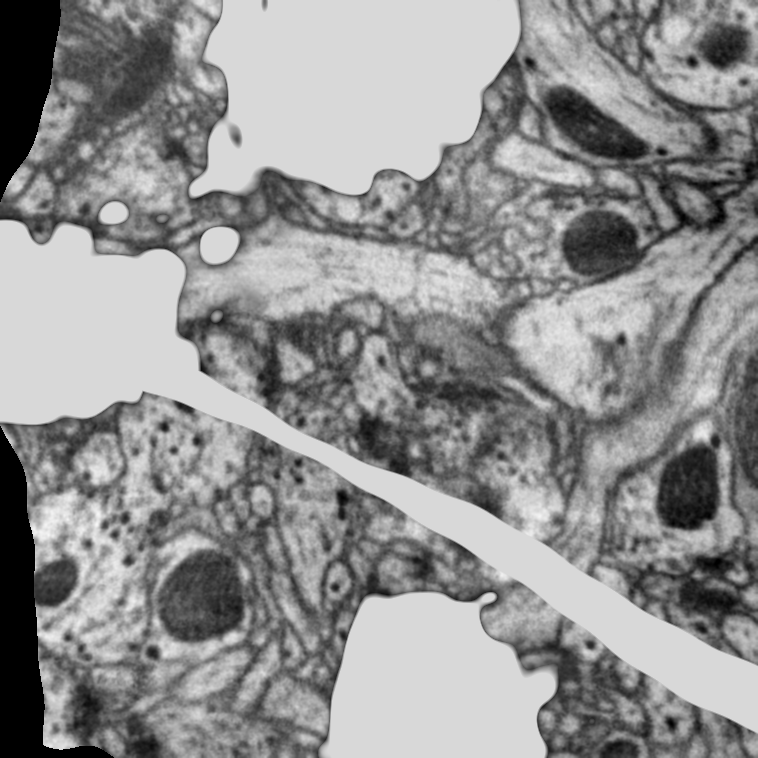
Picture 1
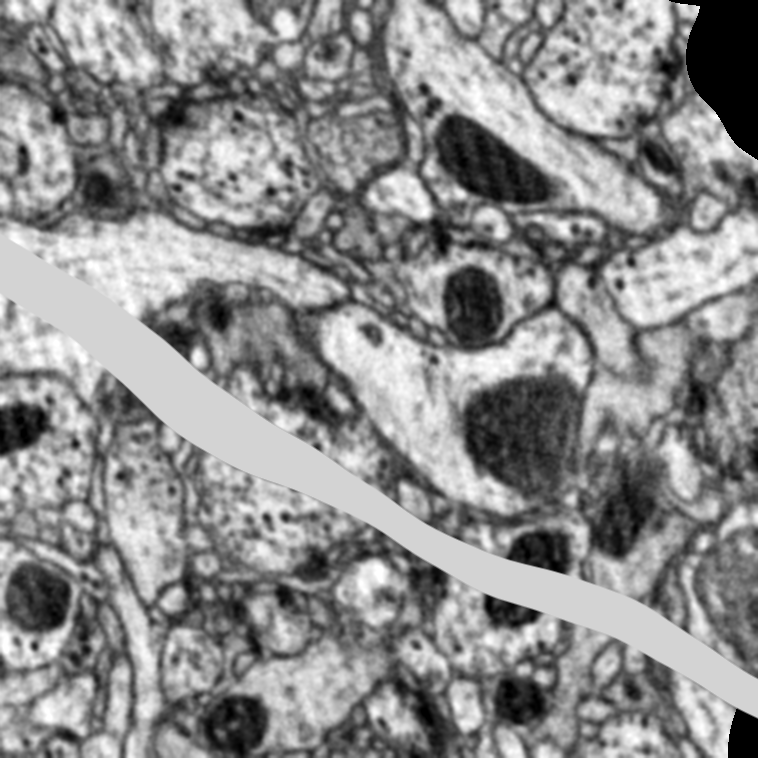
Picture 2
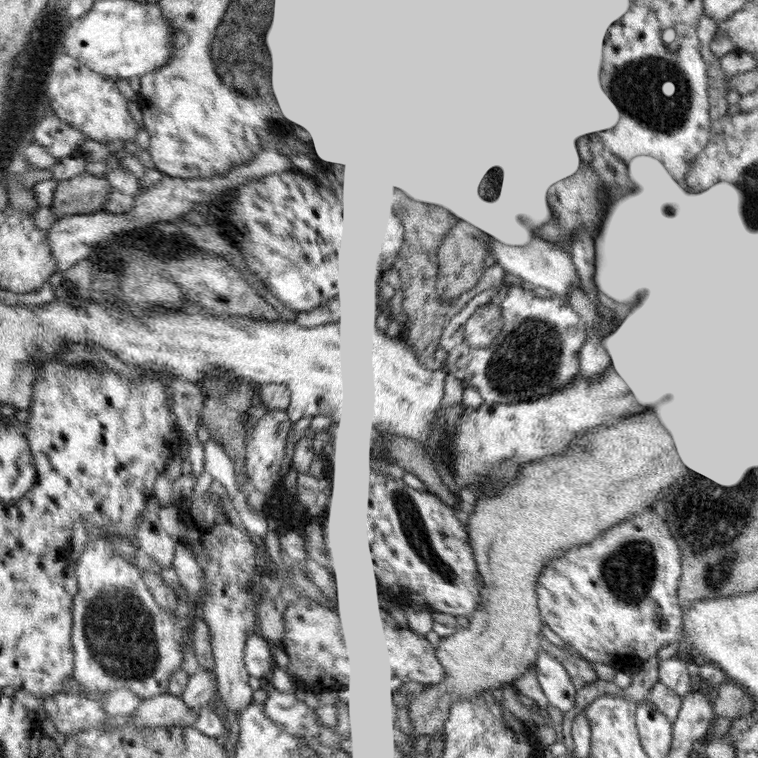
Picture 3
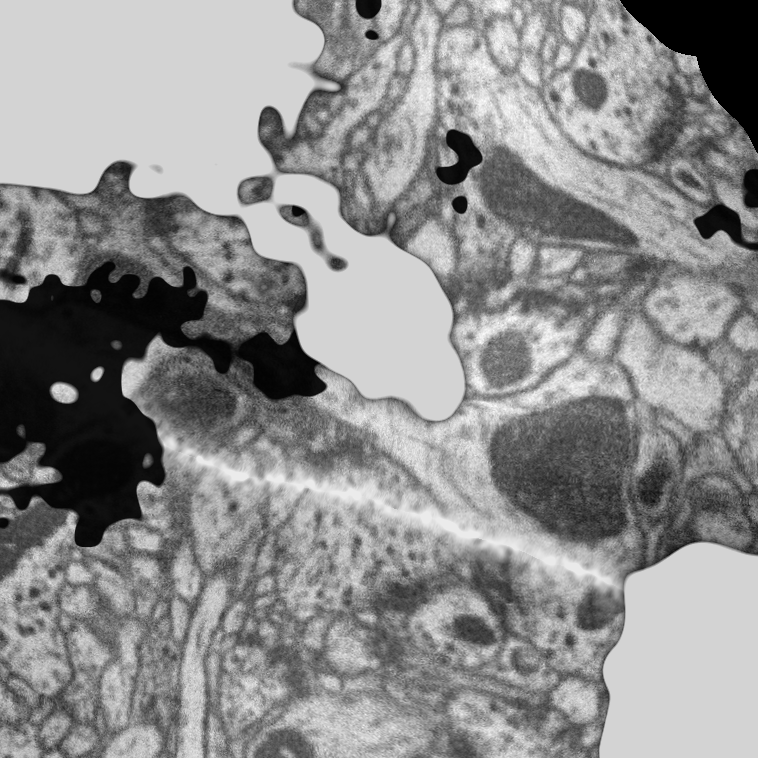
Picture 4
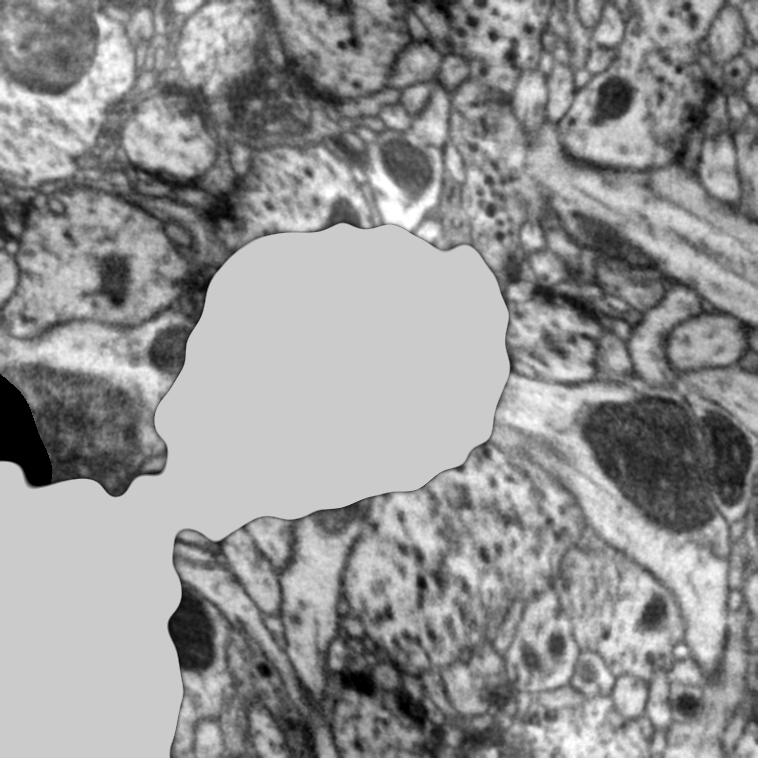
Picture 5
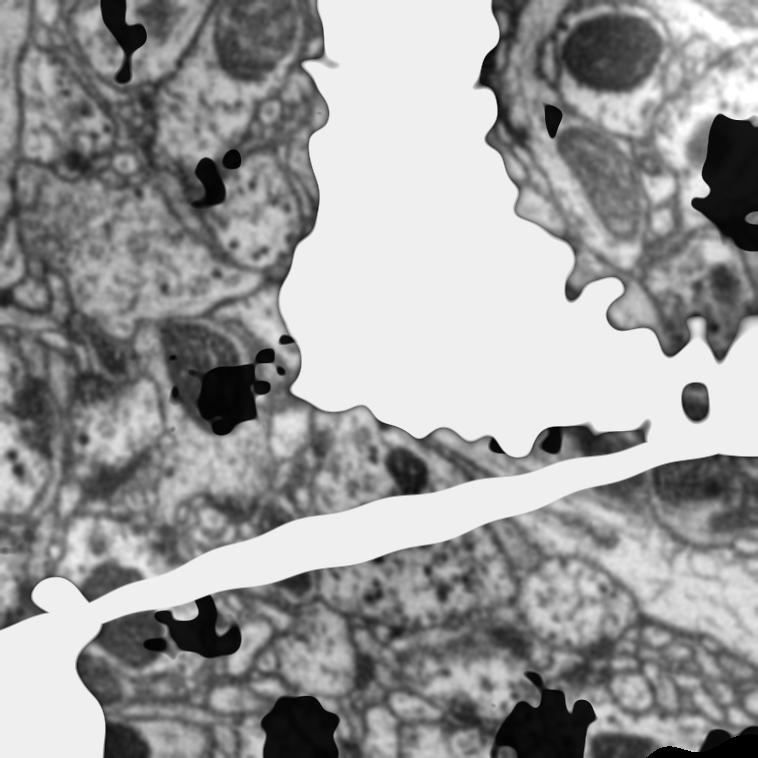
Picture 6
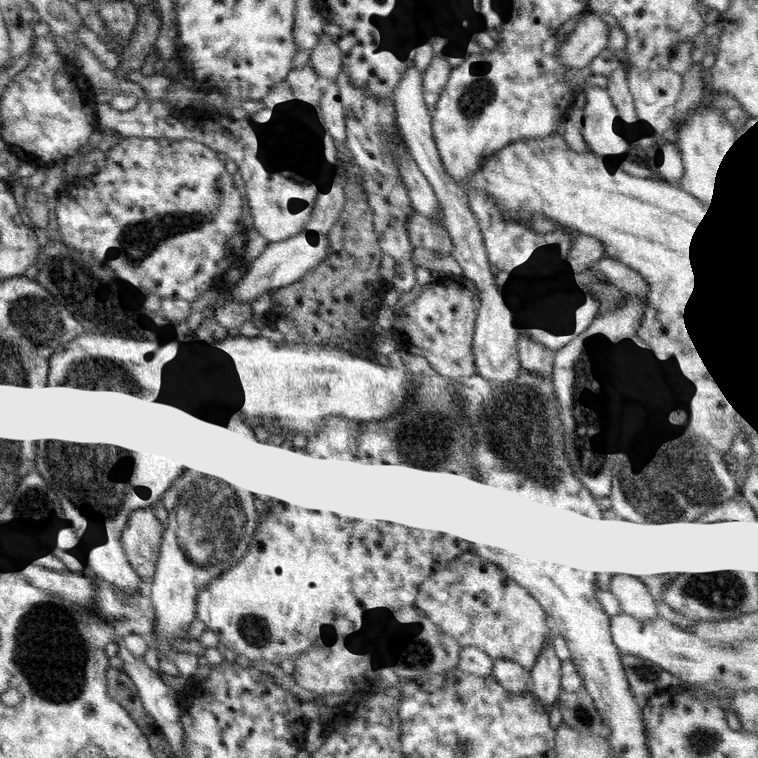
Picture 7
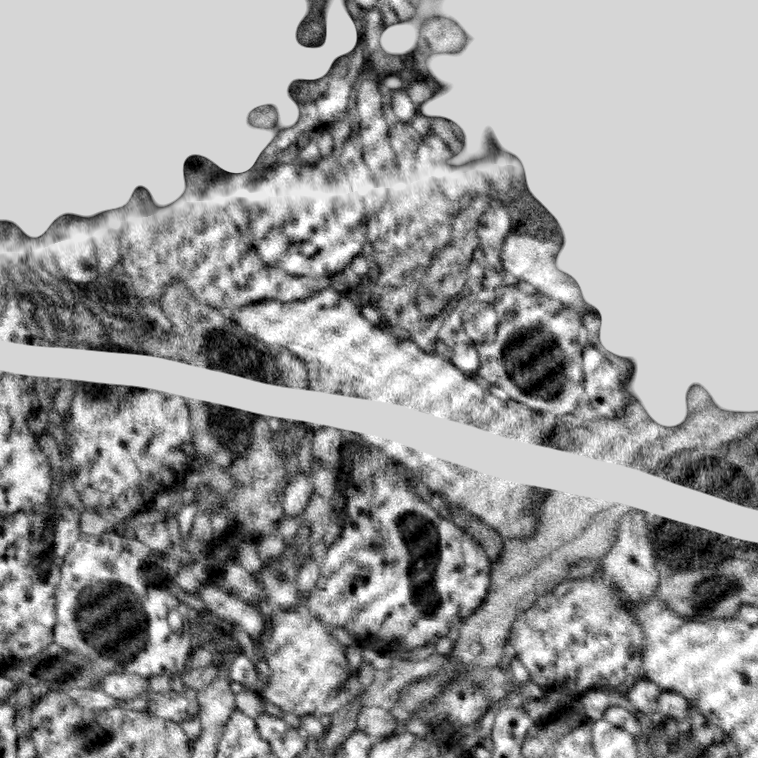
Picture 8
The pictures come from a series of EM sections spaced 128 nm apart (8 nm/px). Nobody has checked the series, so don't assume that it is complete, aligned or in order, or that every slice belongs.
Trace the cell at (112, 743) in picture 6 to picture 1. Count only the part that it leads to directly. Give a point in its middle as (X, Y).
(213, 739)

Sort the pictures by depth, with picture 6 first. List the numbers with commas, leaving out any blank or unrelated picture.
6, 8, 3, 1, 2, 4, 5, 7

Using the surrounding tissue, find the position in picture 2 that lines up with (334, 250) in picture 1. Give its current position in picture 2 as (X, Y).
(207, 246)

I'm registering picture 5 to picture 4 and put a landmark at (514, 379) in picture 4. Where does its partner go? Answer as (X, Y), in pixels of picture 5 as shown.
(574, 366)

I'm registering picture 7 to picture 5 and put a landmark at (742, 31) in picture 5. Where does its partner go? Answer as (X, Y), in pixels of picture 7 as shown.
(620, 15)

